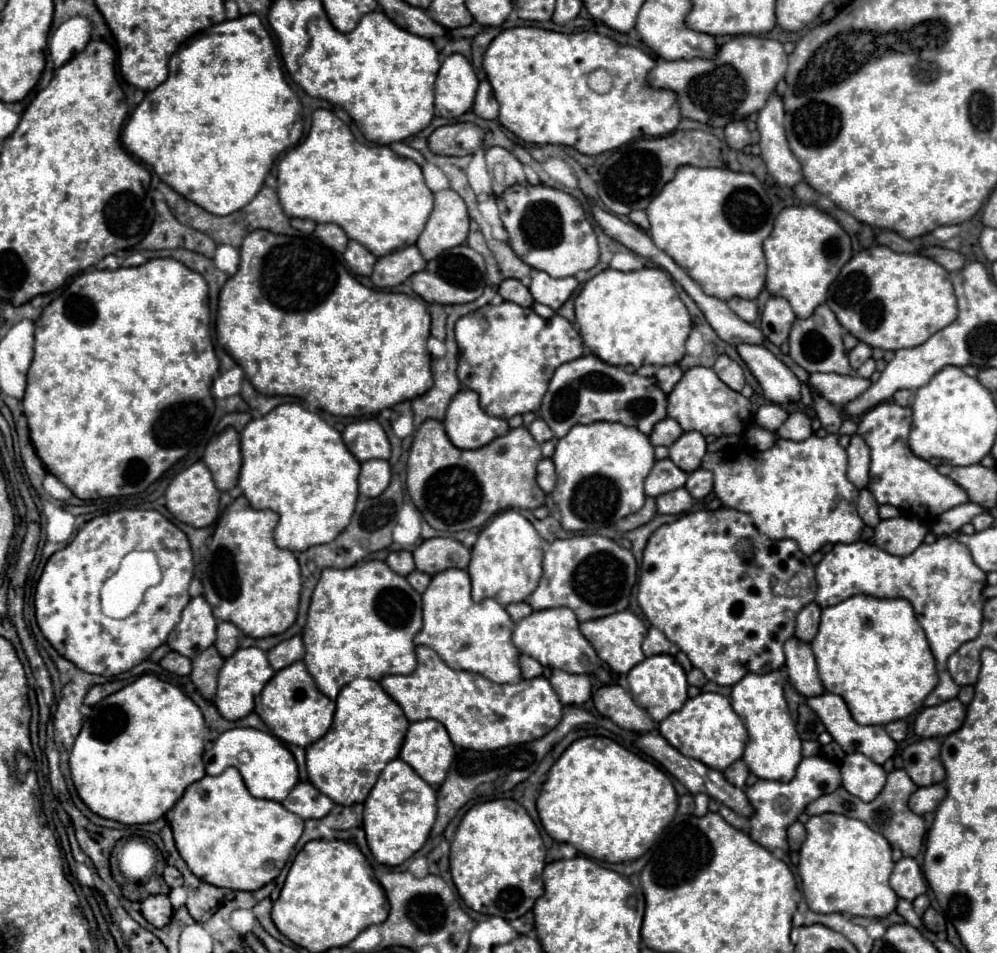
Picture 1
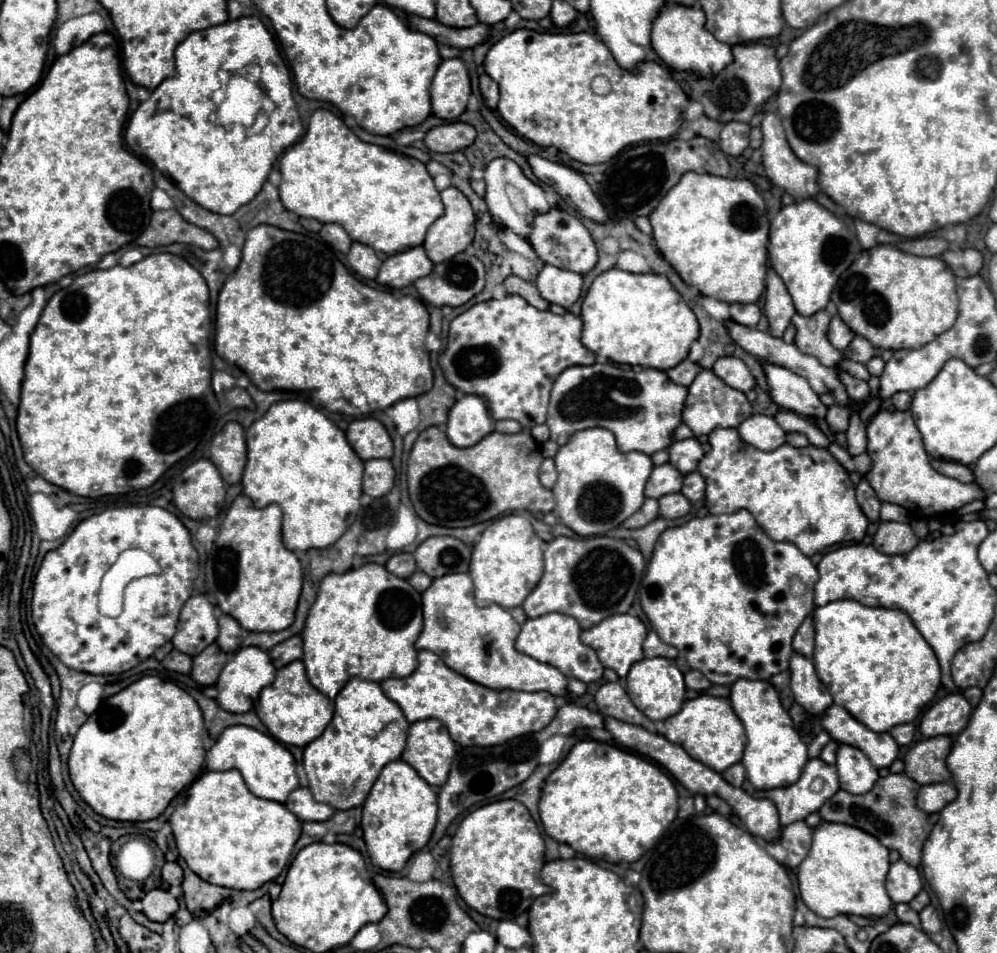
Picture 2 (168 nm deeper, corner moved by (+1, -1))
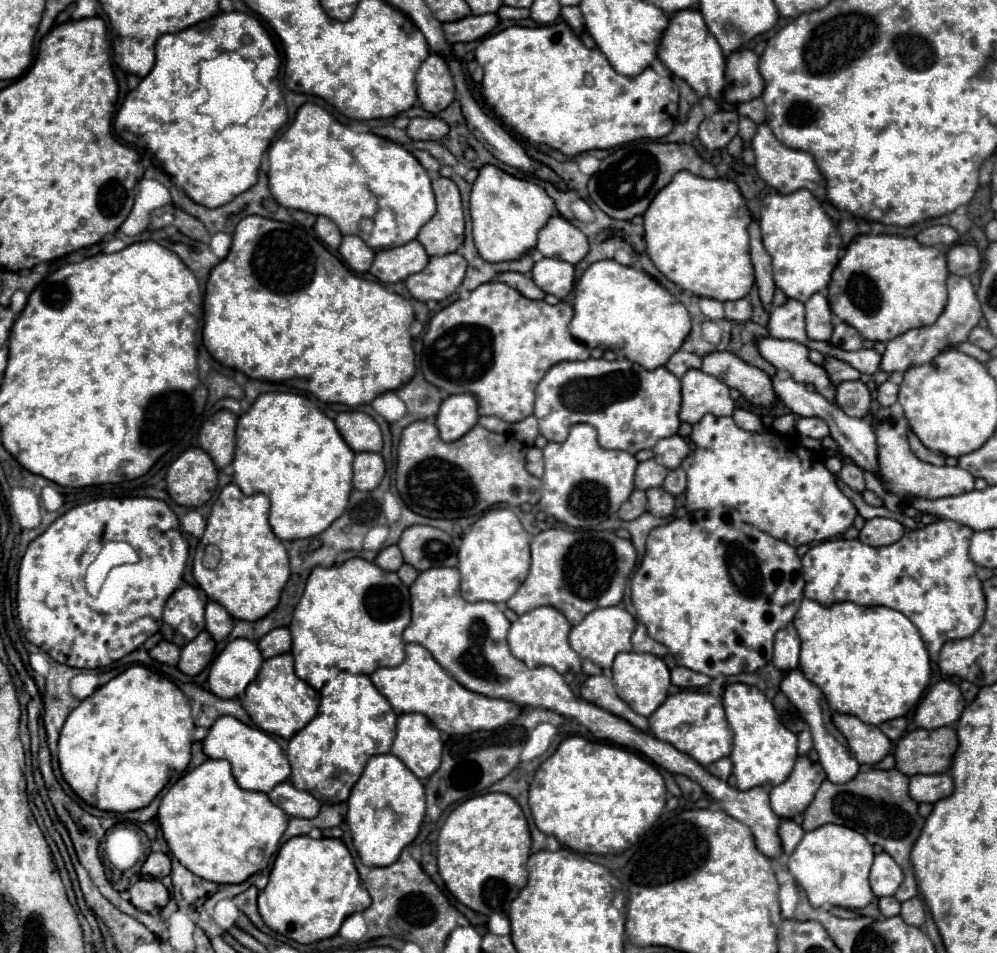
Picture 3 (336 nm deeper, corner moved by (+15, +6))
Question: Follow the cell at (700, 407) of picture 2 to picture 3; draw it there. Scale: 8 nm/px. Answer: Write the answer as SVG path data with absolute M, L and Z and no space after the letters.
M687 370L681 378L683 404L679 418L689 424L697 424L705 414L731 416L735 402L729 396L729 386L701 370Z

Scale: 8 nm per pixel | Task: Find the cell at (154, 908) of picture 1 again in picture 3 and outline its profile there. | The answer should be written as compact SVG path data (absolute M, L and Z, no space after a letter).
M137 880L129 888L131 904L143 912L157 912L169 902L169 892L161 880Z

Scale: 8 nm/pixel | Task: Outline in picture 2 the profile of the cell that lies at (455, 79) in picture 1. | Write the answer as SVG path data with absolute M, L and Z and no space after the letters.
M461 59L441 61L431 83L433 115L455 121L467 107L471 95L471 79Z

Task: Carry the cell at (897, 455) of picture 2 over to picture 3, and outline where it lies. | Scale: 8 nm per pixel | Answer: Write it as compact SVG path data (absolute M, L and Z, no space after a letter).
M903 416L895 418L893 424L887 424L887 422L879 424L875 428L875 434L877 434L877 444L879 444L879 466L881 466L879 476L881 476L881 482L887 490L895 492L903 500L911 500L915 496L935 500L935 498L957 496L957 494L973 490L975 478L967 470L963 470L959 466L933 466L933 464L919 460L911 452L909 442L907 442L907 420Z

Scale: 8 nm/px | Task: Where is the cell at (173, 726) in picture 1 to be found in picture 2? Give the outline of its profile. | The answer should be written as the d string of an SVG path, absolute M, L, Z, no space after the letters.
M145 675L117 695L101 701L95 713L81 725L75 735L69 773L81 799L99 815L115 821L149 821L157 819L173 797L191 785L203 769L203 715L197 701L171 681L155 675Z

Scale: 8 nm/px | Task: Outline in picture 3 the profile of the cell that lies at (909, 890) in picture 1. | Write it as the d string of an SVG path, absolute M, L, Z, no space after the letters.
M881 852L875 856L875 862L869 874L869 882L877 898L893 896L903 882L903 870L895 864L895 860L887 852Z

